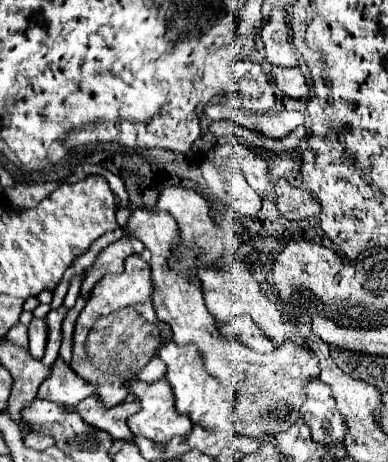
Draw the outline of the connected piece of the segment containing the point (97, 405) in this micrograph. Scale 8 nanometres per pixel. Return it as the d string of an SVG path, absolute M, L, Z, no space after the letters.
M132 395L114 407L104 407L96 397L90 397L84 399L82 405L70 409L76 409L82 419L86 419L86 423L114 435L114 439L134 439L134 433L128 427L128 417L138 411L138 401Z

